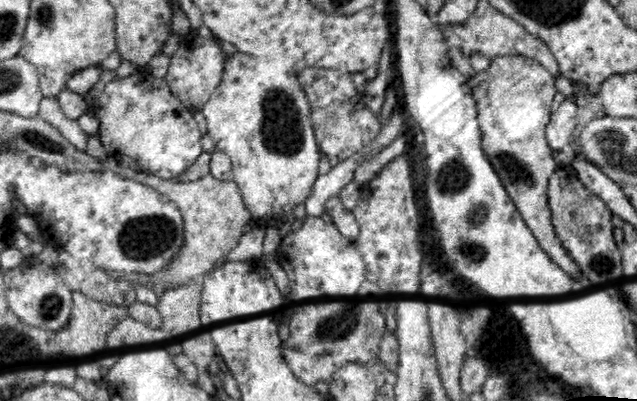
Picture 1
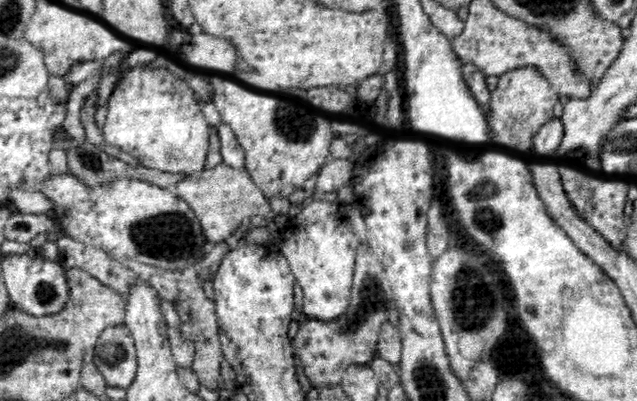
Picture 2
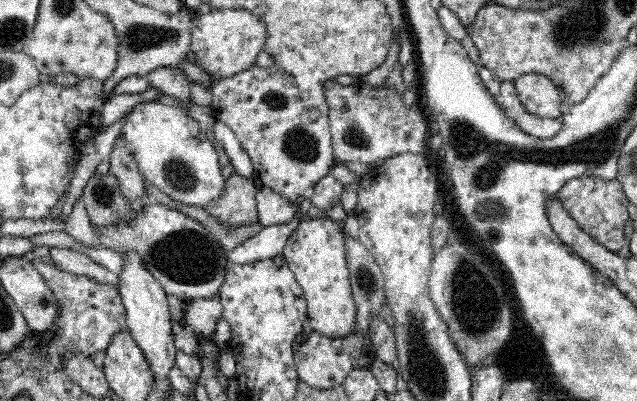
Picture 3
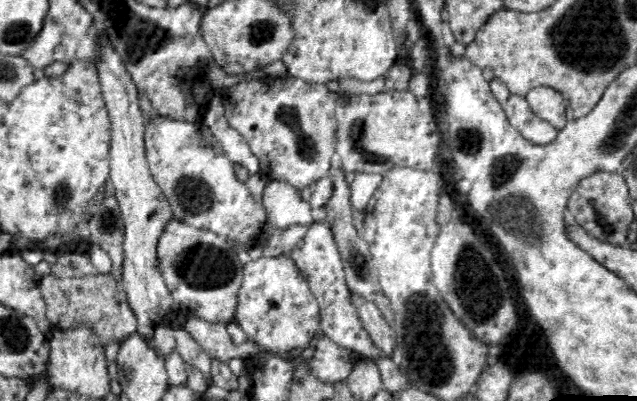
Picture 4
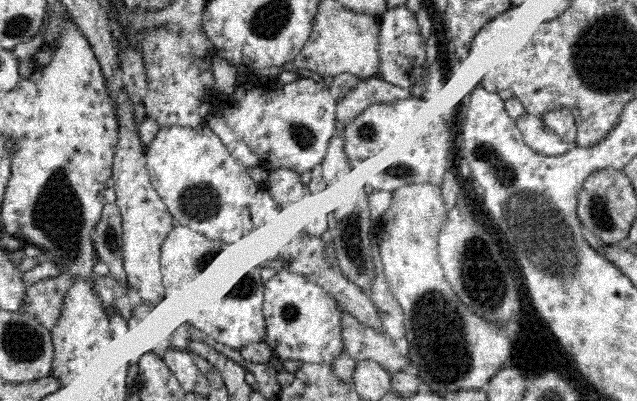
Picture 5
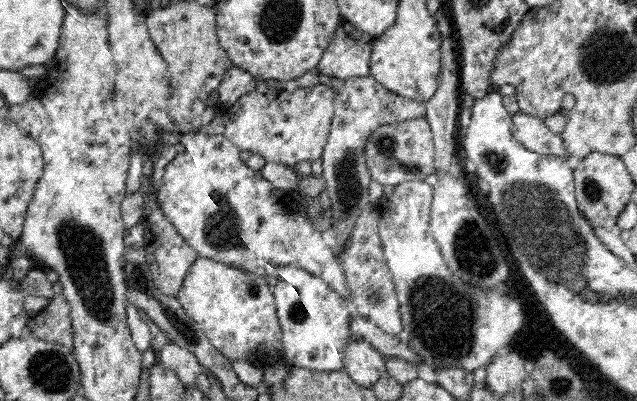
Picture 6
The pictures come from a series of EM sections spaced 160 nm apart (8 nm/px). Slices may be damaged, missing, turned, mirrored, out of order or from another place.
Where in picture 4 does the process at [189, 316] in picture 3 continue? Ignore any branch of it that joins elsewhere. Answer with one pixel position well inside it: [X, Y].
[212, 337]

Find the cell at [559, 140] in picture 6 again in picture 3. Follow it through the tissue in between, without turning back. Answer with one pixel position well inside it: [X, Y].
[540, 128]

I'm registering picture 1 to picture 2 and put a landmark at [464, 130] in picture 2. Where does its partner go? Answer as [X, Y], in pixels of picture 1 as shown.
[472, 122]

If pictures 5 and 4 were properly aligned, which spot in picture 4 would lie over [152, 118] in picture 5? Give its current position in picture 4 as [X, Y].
[157, 123]

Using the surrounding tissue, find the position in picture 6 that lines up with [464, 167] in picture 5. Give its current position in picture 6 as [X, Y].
[455, 156]

